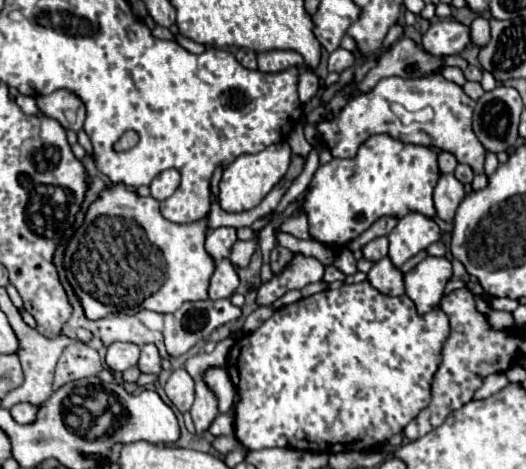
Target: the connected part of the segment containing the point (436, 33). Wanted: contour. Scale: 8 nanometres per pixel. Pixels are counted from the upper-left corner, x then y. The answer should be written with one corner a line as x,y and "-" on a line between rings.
439,20
431,24
427,34
423,36
423,48
433,56
453,56
461,54
467,46
469,26
457,20

